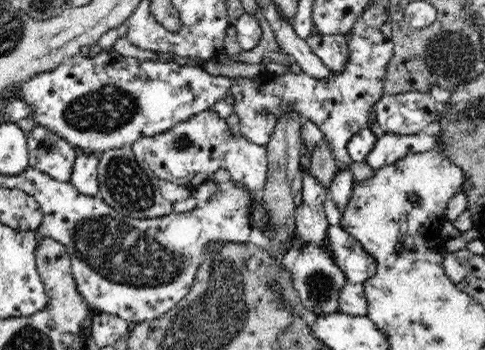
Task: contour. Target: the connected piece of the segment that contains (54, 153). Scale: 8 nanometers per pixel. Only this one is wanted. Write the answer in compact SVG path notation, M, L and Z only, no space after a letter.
M36 124L27 136L28 166L60 180L70 182L77 152L64 138Z

